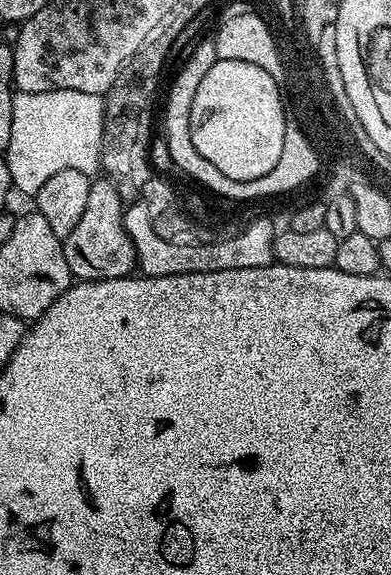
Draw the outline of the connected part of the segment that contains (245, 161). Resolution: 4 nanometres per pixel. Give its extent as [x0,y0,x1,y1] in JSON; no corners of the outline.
[191,63,285,181]

